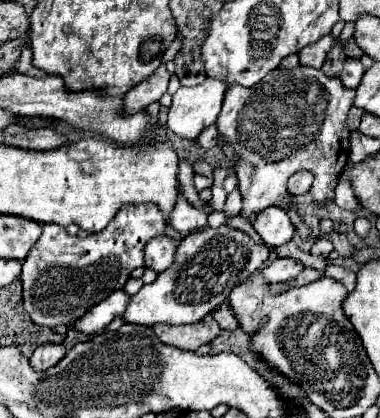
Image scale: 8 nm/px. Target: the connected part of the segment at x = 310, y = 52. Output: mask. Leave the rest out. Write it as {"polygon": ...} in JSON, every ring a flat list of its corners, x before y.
{"polygon":[[323,36,321,40,317,40,315,44,299,50,299,64,301,66,313,66,313,68,321,68,325,62,327,52,331,50,331,46,335,44,333,36]]}

